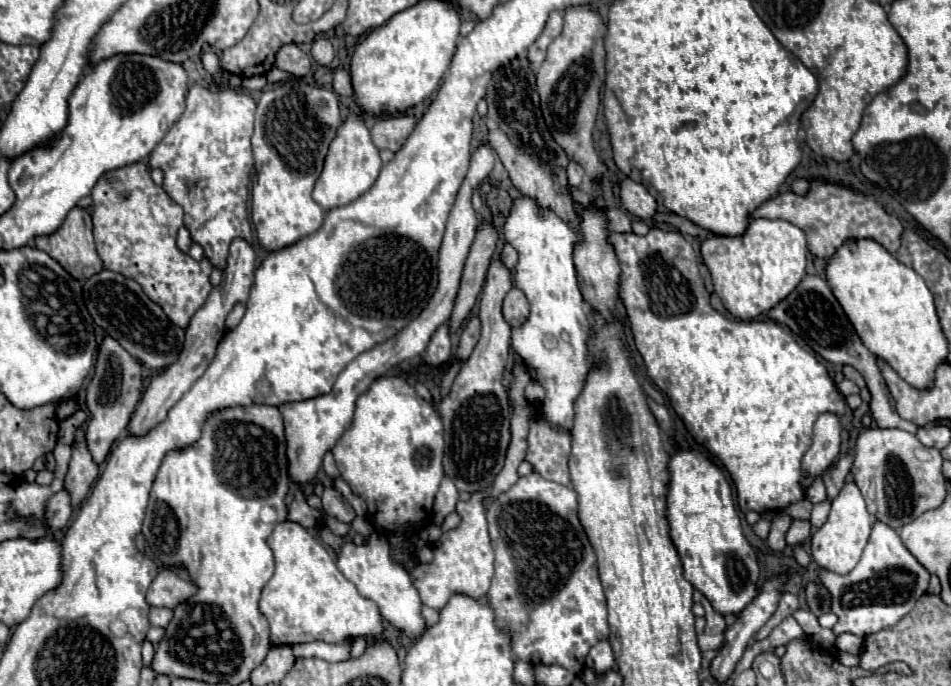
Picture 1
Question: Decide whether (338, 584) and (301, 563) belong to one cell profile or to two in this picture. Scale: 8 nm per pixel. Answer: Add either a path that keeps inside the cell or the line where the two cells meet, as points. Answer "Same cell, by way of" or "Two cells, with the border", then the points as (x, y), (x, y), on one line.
Same cell, by way of (315, 568)

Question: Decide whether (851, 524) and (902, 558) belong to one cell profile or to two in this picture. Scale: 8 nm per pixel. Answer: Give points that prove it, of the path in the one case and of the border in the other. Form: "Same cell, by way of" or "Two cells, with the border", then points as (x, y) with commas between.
Two cells, with the border (822, 570), (831, 571), (838, 575), (851, 573), (852, 569), (856, 567), (862, 558), (862, 553), (868, 544), (875, 520)

